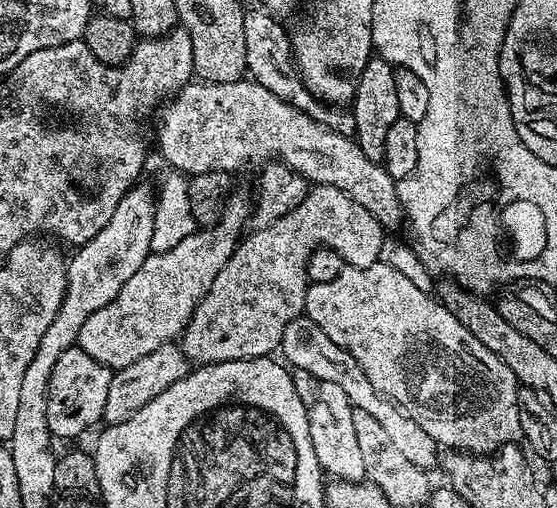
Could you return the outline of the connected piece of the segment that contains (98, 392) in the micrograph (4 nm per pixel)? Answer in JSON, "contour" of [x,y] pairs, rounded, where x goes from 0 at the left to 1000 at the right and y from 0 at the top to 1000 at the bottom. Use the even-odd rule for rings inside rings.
{"contour":[[[131,683],[102,707],[102,722],[95,722],[95,738],[88,746],[88,778],[84,780],[84,823],[88,848],[101,860],[135,860],[154,844],[185,829],[189,789],[196,785],[201,728],[190,726],[174,707],[153,699],[153,691]]]}

